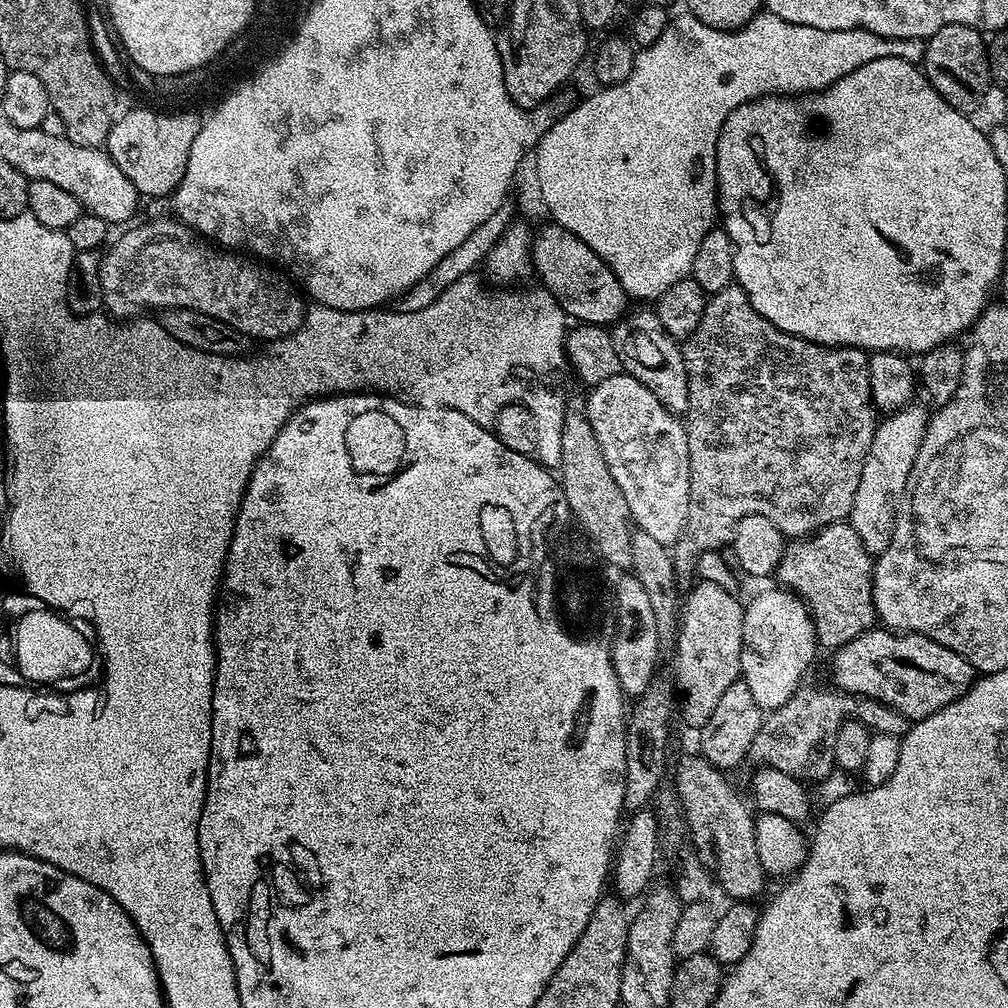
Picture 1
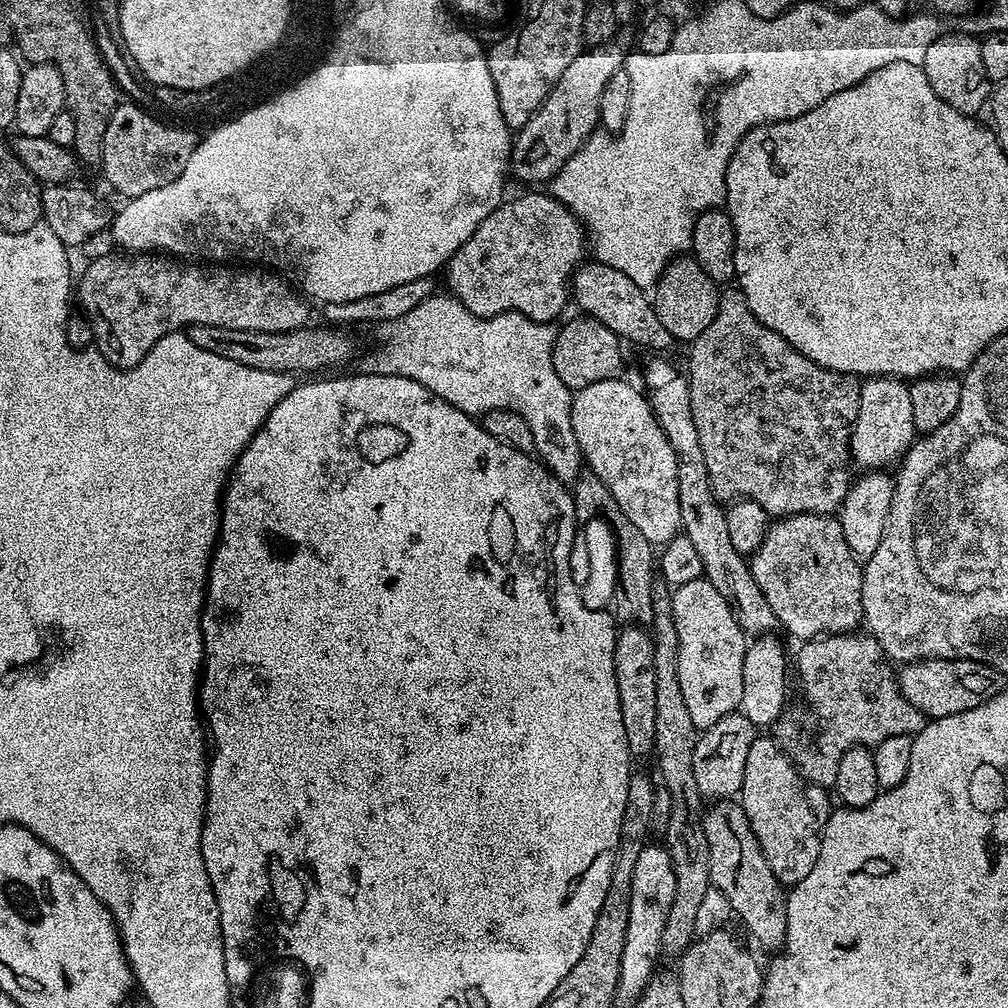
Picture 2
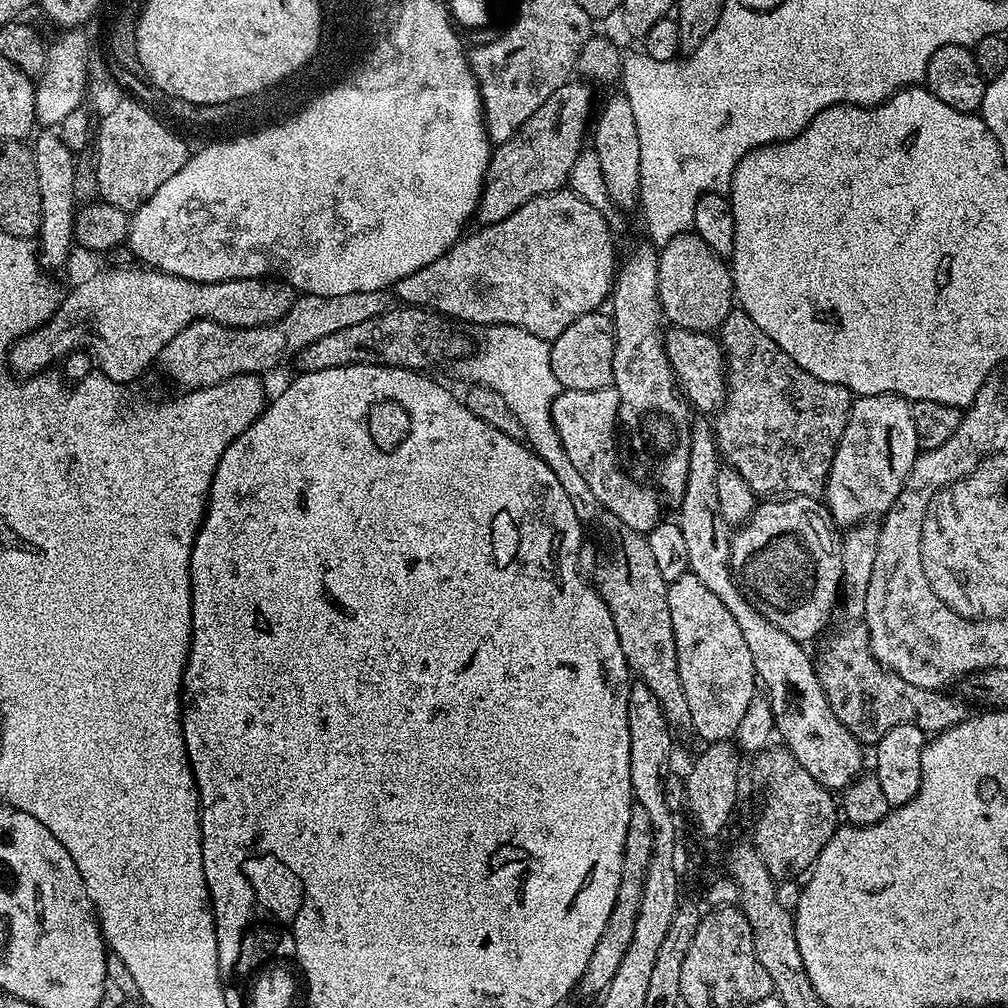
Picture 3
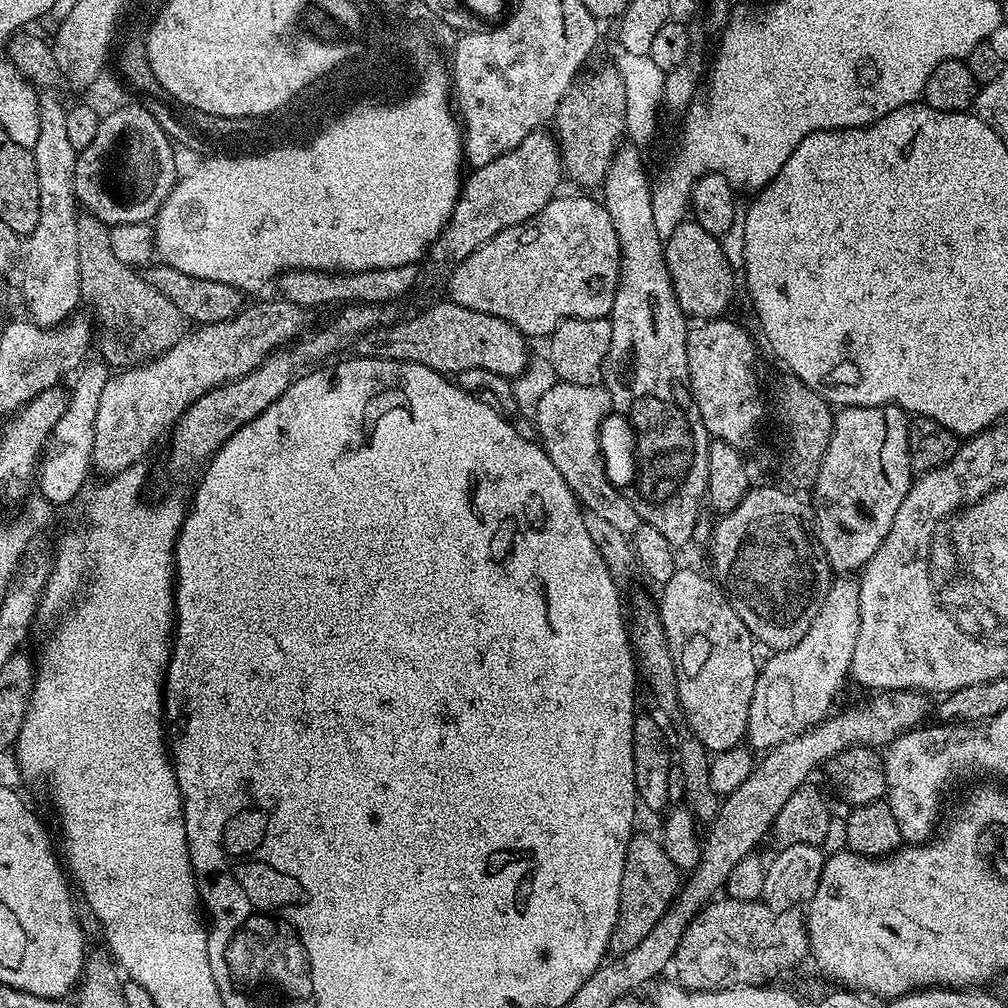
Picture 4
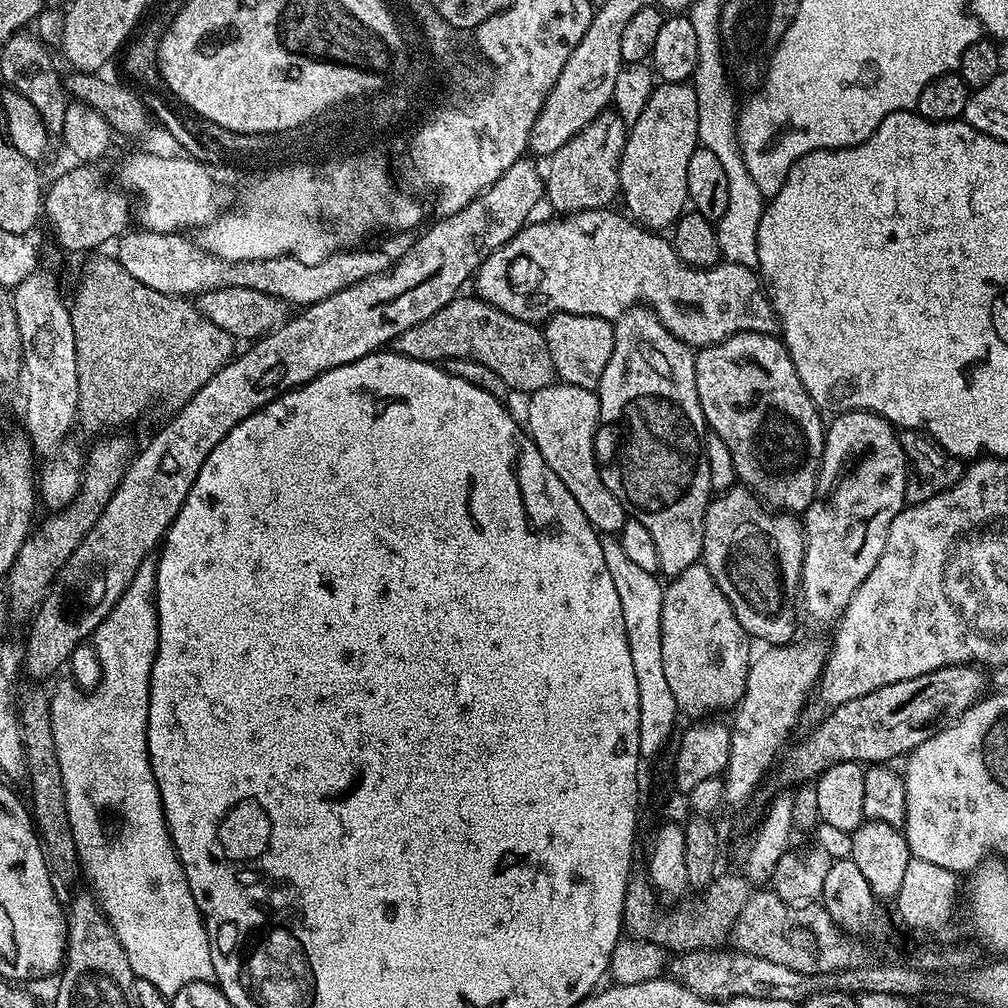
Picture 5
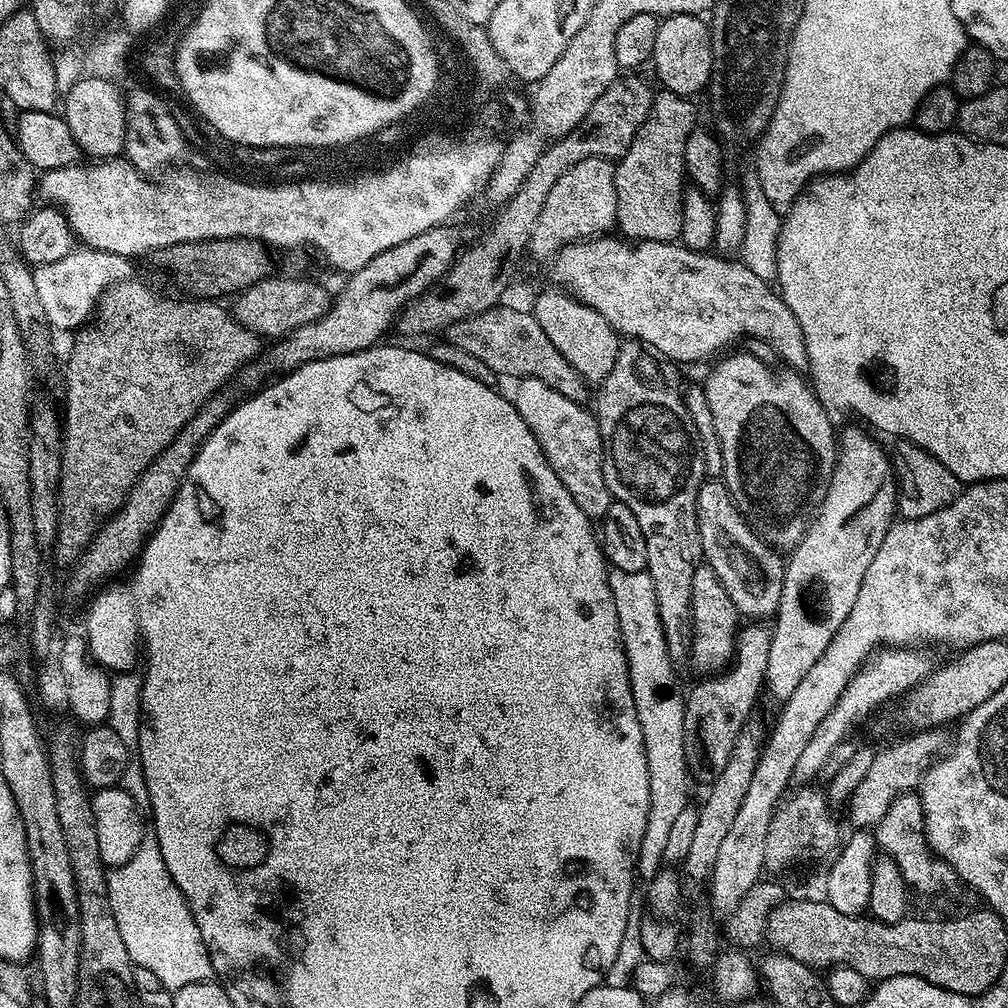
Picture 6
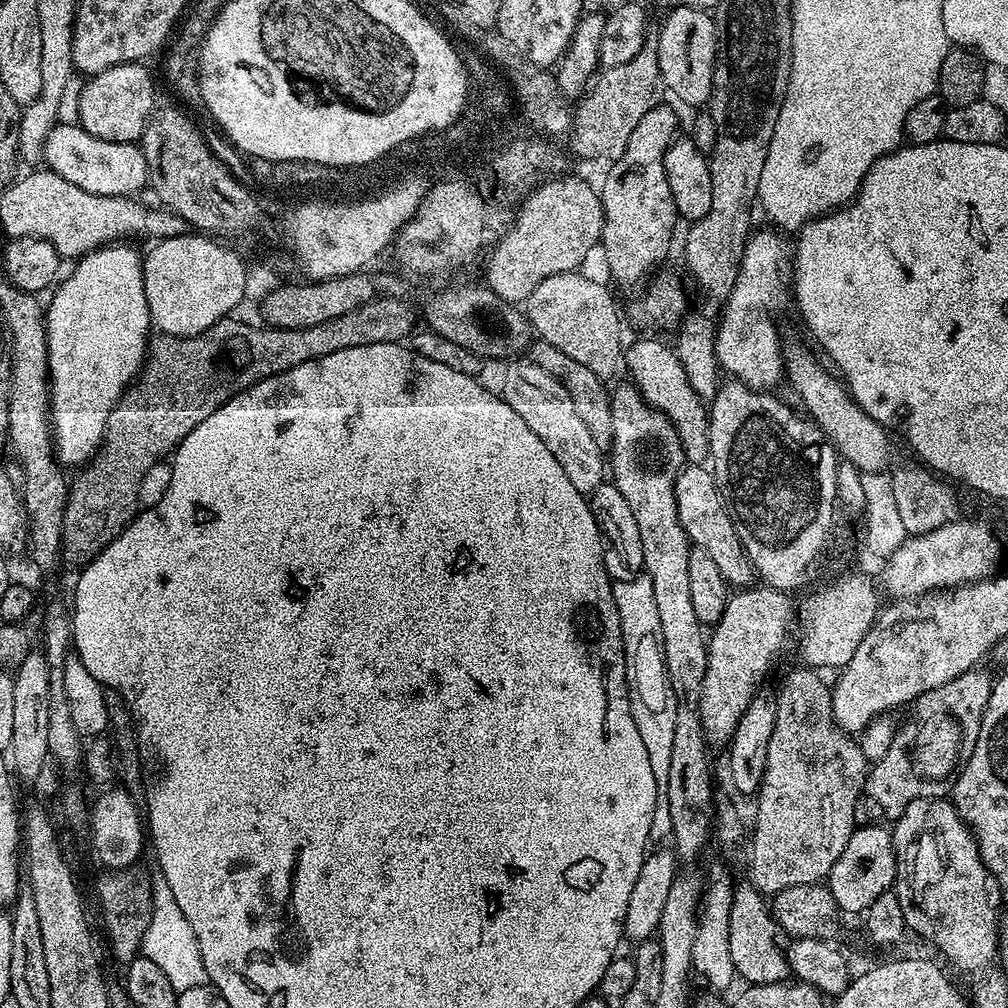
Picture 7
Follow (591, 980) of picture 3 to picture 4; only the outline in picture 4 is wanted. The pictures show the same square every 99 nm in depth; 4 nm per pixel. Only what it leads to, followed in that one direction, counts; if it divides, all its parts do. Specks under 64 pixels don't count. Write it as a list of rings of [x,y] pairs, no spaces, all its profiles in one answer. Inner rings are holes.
[[[637,831],[630,838],[626,850],[618,918],[608,943],[608,951],[613,957],[626,954],[626,950],[634,950],[634,946],[638,946],[638,942],[650,934],[654,922],[658,922],[658,918],[662,918],[662,914],[666,914],[672,905],[672,899],[680,891],[681,883],[681,873],[670,862],[663,843],[657,837],[655,840],[654,837]]]

